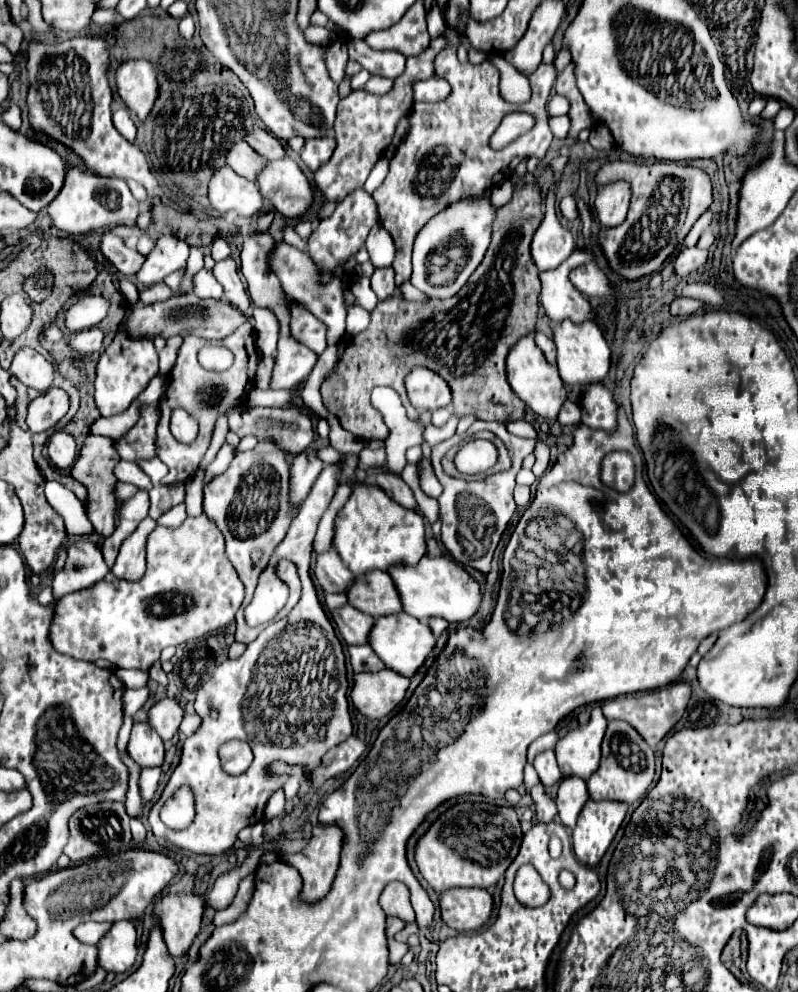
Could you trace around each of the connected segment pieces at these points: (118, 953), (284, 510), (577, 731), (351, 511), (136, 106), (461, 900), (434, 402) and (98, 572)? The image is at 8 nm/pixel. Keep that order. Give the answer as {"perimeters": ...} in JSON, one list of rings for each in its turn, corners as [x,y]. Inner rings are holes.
{"perimeters":[[[[117,921],[99,941],[99,965],[107,973],[125,973],[137,957],[137,933],[131,921]]],[[[263,443],[253,451],[239,453],[231,461],[229,469],[217,475],[205,487],[205,501],[203,501],[205,515],[211,521],[215,521],[215,525],[223,533],[227,557],[247,587],[247,597],[243,607],[251,601],[263,565],[273,555],[273,549],[283,541],[293,521],[293,509],[289,499],[289,467],[291,467],[291,455],[287,455],[273,443]],[[255,547],[263,547],[265,551],[265,559],[257,565],[253,565],[251,561],[251,551]]],[[[595,707],[591,711],[591,721],[583,727],[571,729],[555,747],[563,777],[577,775],[581,779],[589,779],[599,769],[603,735],[605,715],[601,707]]],[[[357,483],[353,491],[355,493],[351,493],[349,501],[343,505],[343,509],[339,511],[339,515],[335,519],[335,549],[341,555],[341,559],[345,561],[345,565],[355,575],[363,575],[363,573],[369,573],[375,569],[387,571],[391,565],[417,565],[419,559],[423,559],[427,555],[423,517],[419,513],[409,511],[409,509],[401,507],[399,503],[395,503],[377,485],[359,485]]],[[[145,59],[125,61],[117,69],[117,93],[127,107],[135,111],[141,121],[145,121],[151,113],[151,105],[155,105],[155,97],[159,95],[159,83],[153,65]]],[[[449,889],[441,895],[441,917],[457,931],[477,931],[489,923],[493,897],[487,889]]],[[[411,369],[405,377],[405,387],[413,407],[419,411],[435,411],[451,403],[451,389],[447,381],[431,369]]],[[[79,539],[69,547],[65,565],[53,579],[53,595],[63,597],[85,589],[101,581],[107,573],[109,567],[101,555],[101,549],[87,539]]]]}

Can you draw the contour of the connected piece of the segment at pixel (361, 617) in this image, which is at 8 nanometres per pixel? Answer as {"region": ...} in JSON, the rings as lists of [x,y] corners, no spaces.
{"region":[[[345,605],[333,611],[333,621],[349,645],[367,645],[369,633],[373,629],[373,617],[361,613],[359,609]]]}

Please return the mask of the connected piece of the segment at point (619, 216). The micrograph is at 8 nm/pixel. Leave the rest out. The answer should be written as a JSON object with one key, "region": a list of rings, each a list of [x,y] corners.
{"region":[[[623,181],[603,185],[597,189],[595,213],[597,213],[601,227],[611,229],[625,221],[627,209],[629,209],[629,197],[631,197],[629,185]]]}

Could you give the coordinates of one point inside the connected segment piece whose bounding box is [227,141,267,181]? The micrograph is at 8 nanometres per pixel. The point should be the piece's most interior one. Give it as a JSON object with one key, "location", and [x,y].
{"location":[242,158]}

